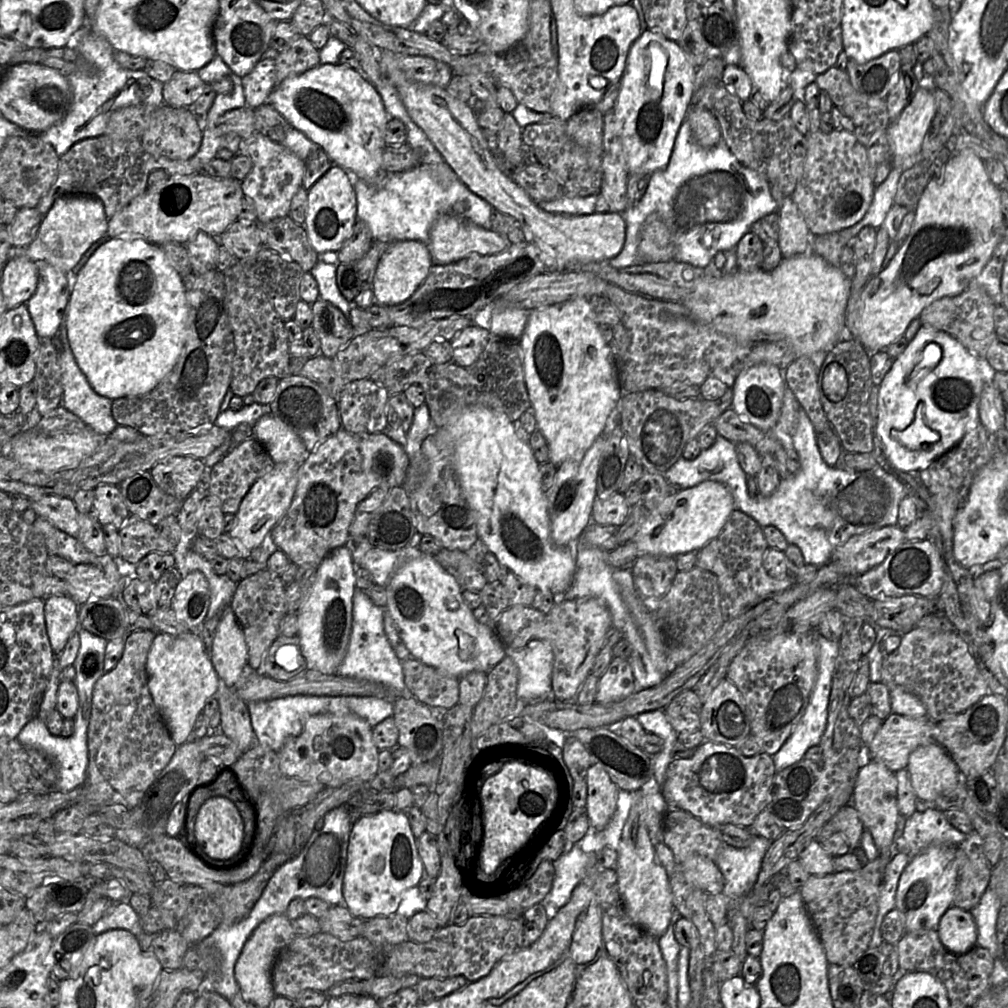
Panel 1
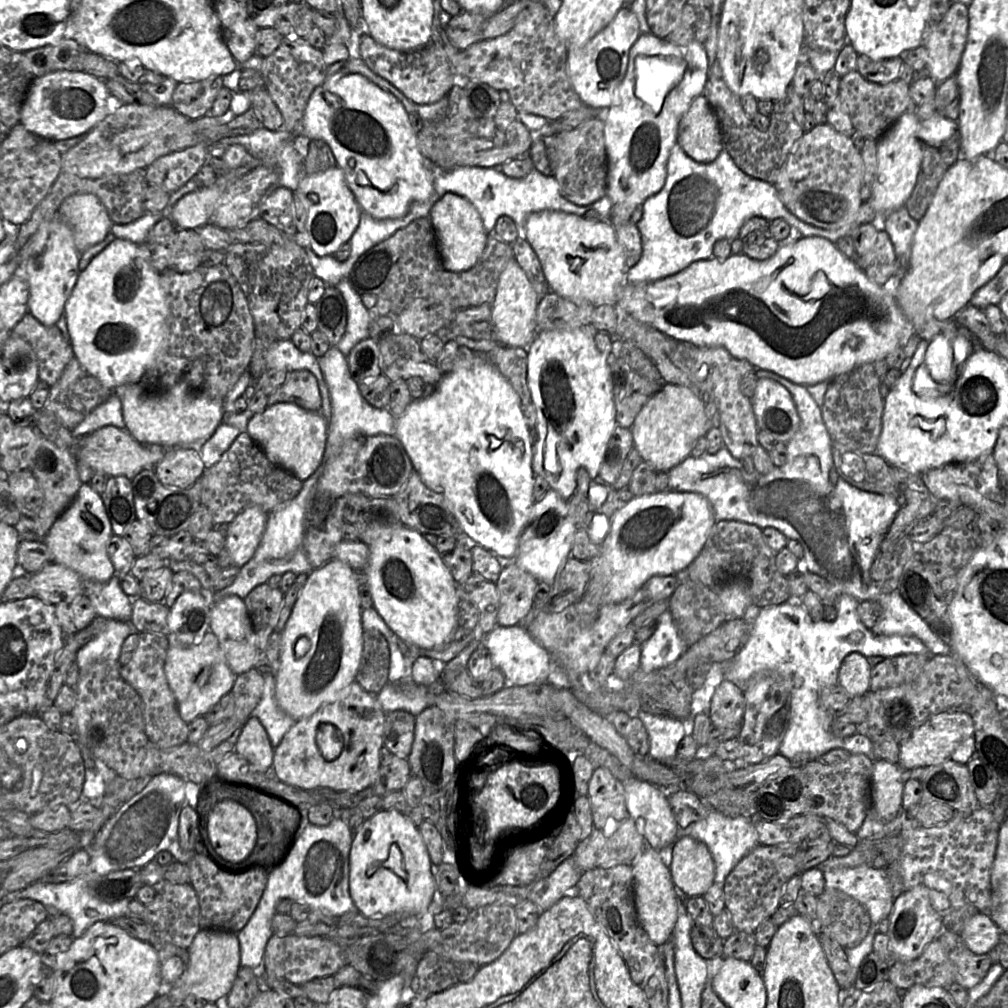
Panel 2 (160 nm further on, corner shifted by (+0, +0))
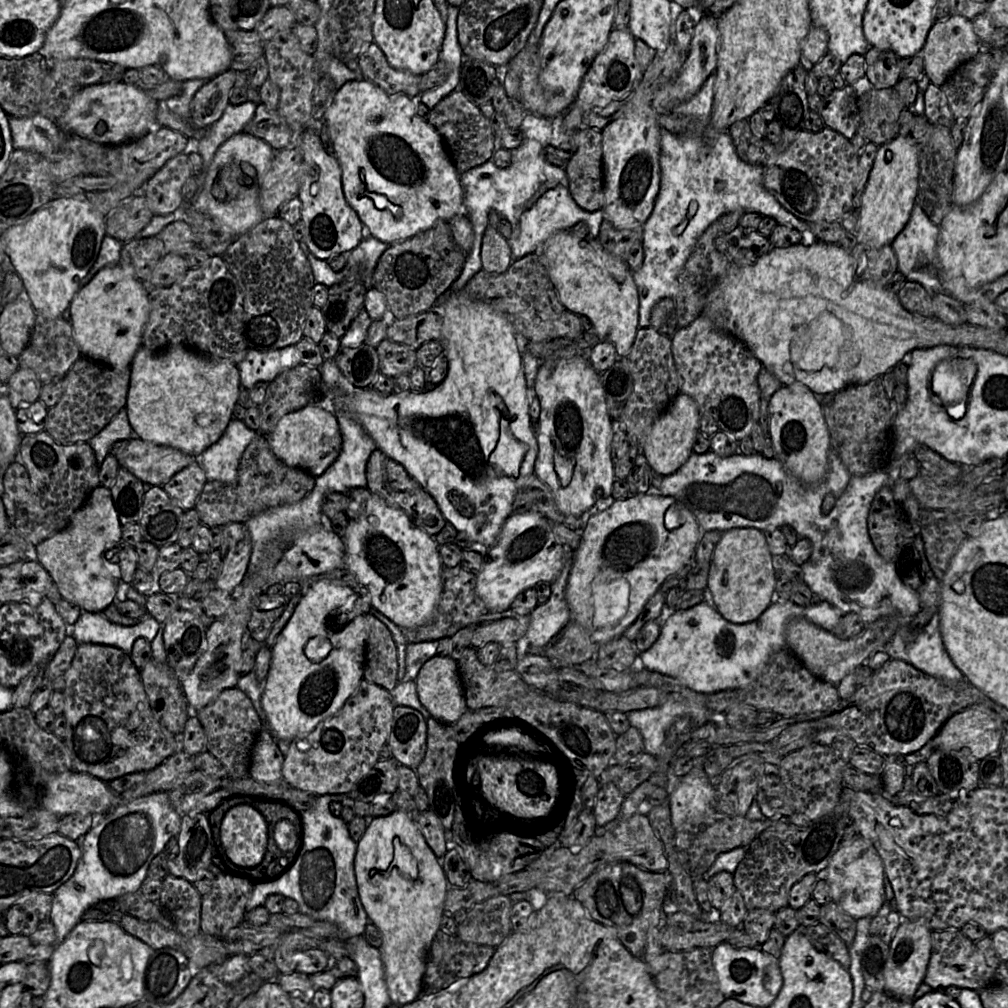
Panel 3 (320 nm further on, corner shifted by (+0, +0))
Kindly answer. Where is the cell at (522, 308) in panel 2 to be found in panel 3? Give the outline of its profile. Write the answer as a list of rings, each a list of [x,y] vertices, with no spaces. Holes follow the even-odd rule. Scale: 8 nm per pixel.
[[[496,210],[489,214],[481,249],[482,269],[487,272],[504,272],[513,262],[508,239],[500,232],[502,217]]]

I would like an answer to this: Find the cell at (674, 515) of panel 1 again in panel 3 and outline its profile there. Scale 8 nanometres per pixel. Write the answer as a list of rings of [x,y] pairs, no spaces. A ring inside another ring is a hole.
[[[645,493],[615,500],[605,510],[592,515],[580,533],[581,543],[575,551],[565,599],[571,618],[599,645],[622,636],[663,582],[691,564],[703,531],[680,501],[670,496]]]

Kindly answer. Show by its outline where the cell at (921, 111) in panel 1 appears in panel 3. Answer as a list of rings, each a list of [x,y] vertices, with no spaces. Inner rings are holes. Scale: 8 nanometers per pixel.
[[[910,135],[896,136],[879,146],[858,210],[858,242],[865,242],[876,248],[892,244],[910,218],[916,202],[918,177],[917,148]]]

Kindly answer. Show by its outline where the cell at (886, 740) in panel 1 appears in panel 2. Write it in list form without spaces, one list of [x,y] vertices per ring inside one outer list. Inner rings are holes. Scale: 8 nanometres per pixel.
[[[954,710],[931,716],[924,724],[915,729],[908,739],[899,743],[899,761],[897,765],[907,771],[944,762],[966,765],[974,754],[973,720],[966,711]]]

